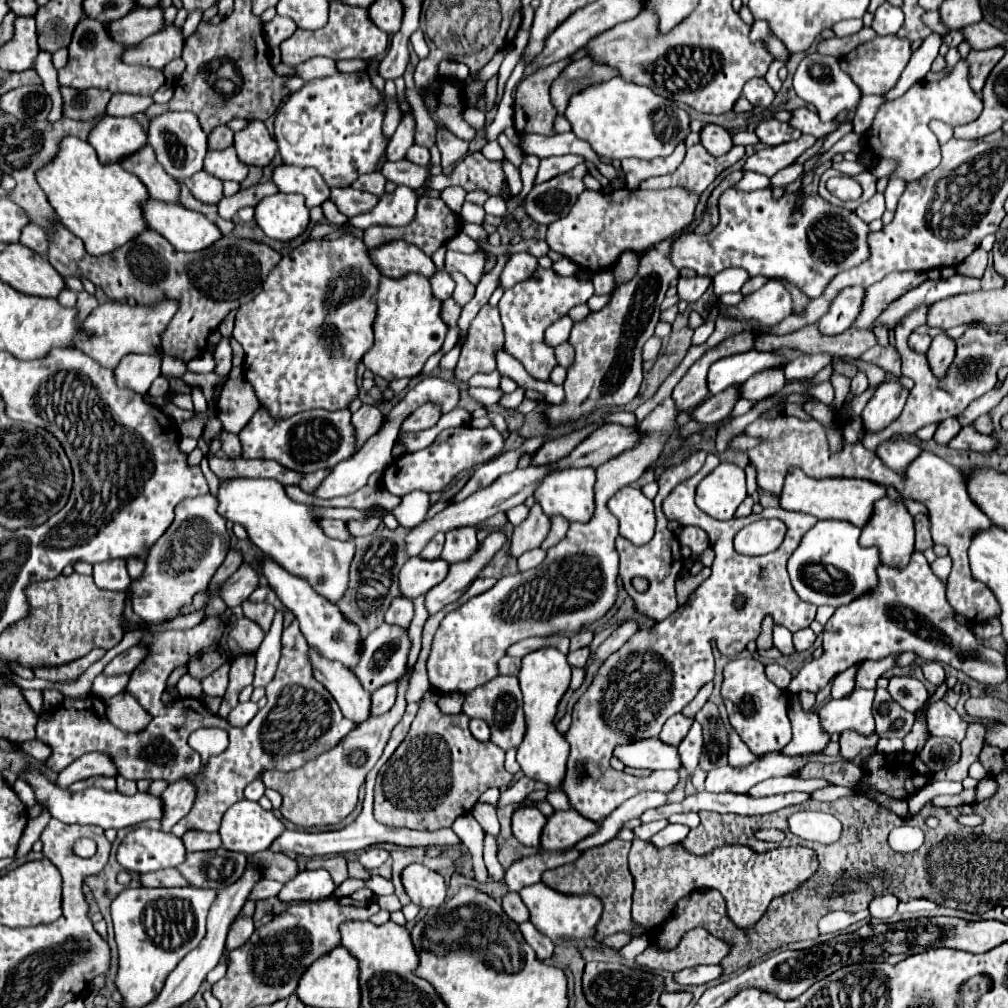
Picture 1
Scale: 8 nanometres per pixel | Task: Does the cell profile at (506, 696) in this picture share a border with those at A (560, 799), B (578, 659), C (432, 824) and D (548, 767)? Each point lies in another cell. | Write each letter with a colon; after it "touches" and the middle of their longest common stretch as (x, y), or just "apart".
A: apart
B: apart
C: touches (496, 745)
D: touches (522, 709)

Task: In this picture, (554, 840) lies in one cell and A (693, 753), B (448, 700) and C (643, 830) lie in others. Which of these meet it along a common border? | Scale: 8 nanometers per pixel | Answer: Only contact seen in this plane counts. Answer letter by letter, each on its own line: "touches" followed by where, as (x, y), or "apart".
A: apart
B: apart
C: apart

